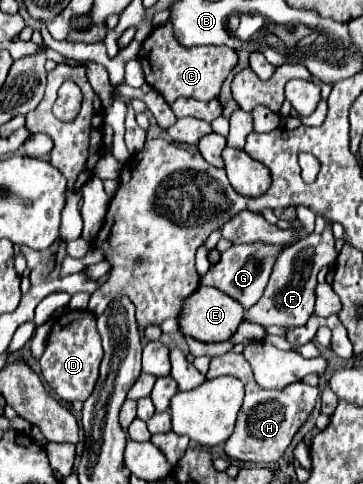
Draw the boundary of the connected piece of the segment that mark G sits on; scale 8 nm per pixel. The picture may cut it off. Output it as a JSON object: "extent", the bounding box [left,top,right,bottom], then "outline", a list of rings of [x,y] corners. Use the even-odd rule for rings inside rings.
{"extent":[202,243,288,309],"outline":[[[244,243],[244,245],[234,245],[228,251],[222,253],[220,263],[212,265],[210,271],[202,277],[204,285],[212,285],[220,289],[222,293],[230,295],[238,303],[242,303],[244,309],[250,309],[264,293],[264,287],[270,279],[272,267],[276,263],[276,255],[288,245],[268,245],[268,243]]]}

